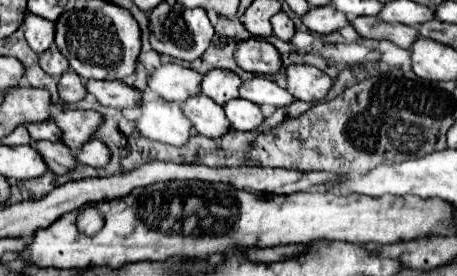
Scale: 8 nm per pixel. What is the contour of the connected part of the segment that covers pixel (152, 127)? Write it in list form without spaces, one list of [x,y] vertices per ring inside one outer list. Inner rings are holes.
[[[161,98],[151,100],[151,104],[143,102],[137,128],[143,132],[143,136],[171,146],[187,144],[189,136],[193,134],[193,124],[189,118],[185,118],[181,106]]]

